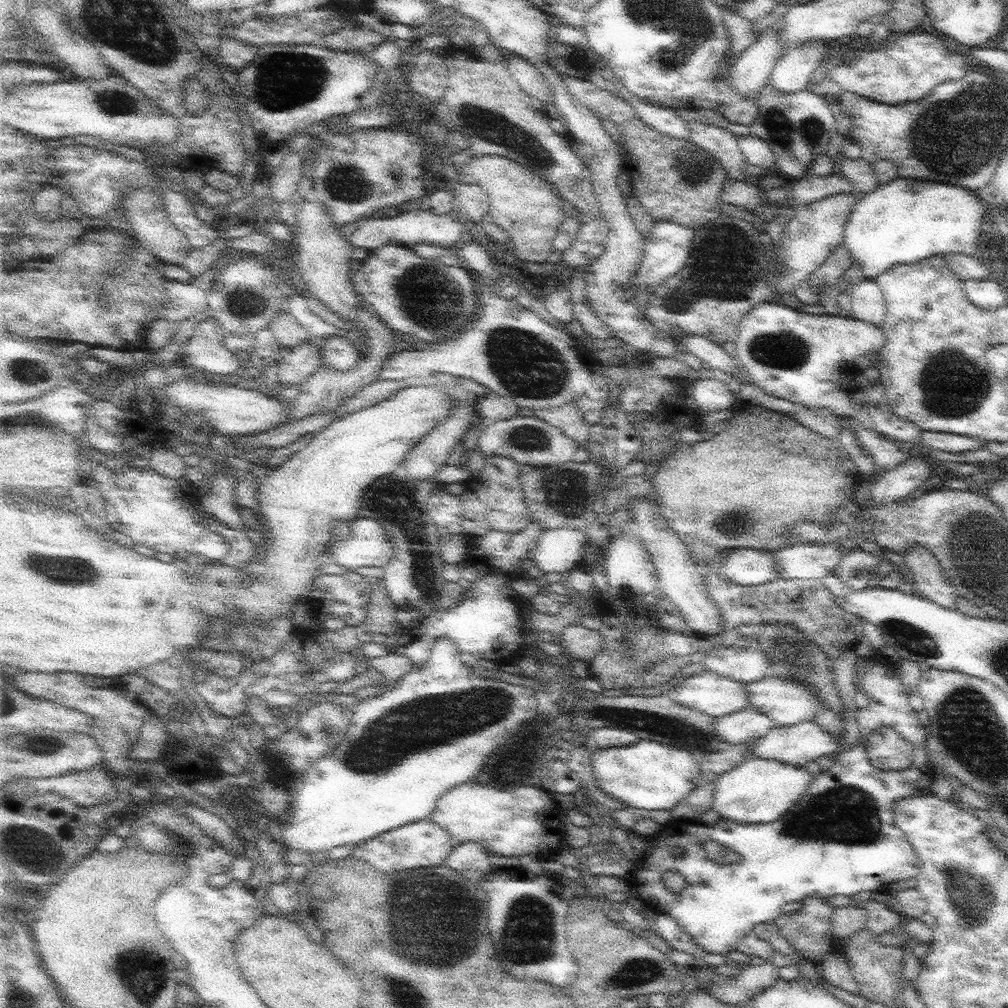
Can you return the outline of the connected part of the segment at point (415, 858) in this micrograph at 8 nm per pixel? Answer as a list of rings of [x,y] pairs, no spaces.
[[[430,817],[400,826],[387,833],[382,833],[380,838],[371,838],[352,849],[350,855],[369,862],[374,868],[386,874],[396,874],[405,870],[418,869],[420,866],[440,866],[447,862],[447,858],[454,850],[455,841],[452,835]]]

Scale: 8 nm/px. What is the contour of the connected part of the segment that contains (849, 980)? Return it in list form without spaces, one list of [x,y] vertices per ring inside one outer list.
[[[839,951],[824,955],[822,965],[816,971],[816,976],[846,992],[859,994],[860,987],[858,987],[856,979],[852,977],[852,971],[848,967],[845,955]]]

